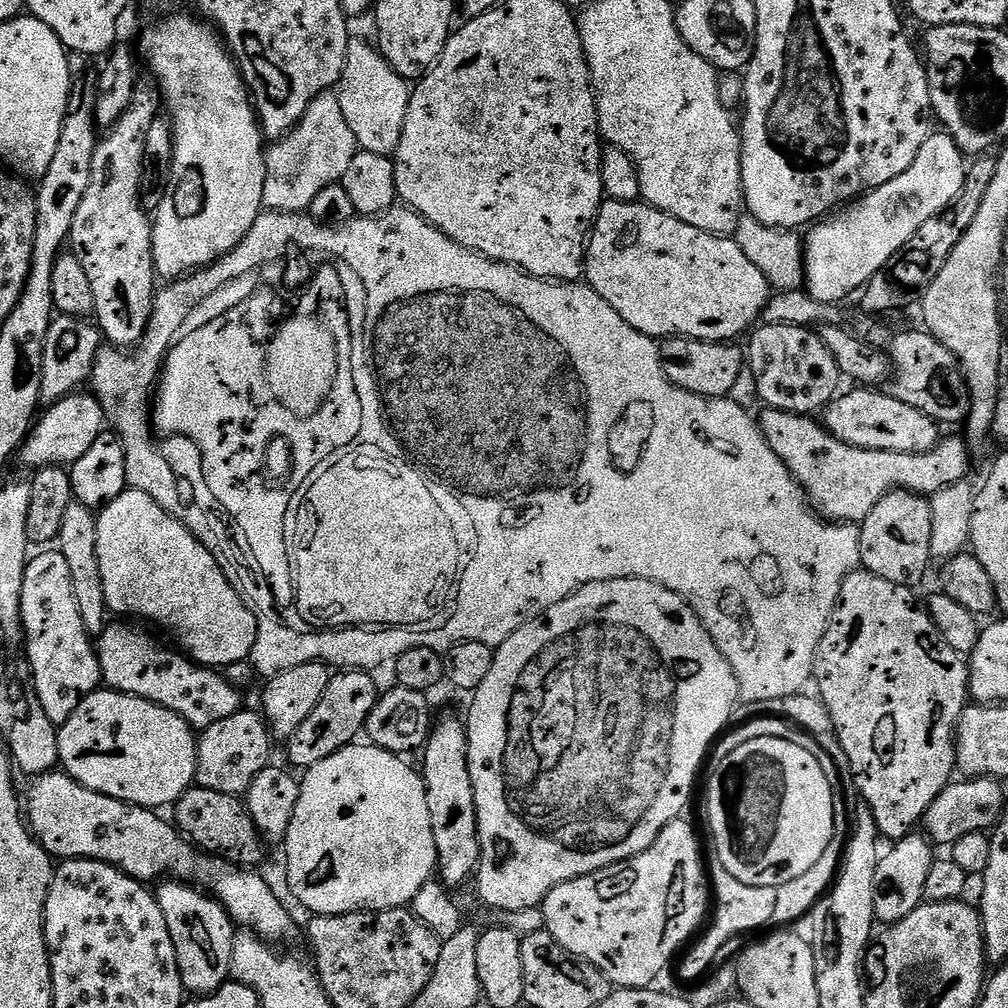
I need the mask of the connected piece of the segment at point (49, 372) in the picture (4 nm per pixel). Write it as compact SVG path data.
M57 315L46 334L46 346L42 354L42 390L41 401L51 406L64 396L70 396L81 387L80 384L92 374L92 364L102 347L102 333L91 319L82 316Z

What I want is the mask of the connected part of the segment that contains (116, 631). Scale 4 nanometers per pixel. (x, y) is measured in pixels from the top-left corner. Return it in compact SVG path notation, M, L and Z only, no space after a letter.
M109 623L99 633L95 645L100 660L100 679L111 691L125 692L154 702L187 722L193 730L203 730L241 711L240 692L217 669L206 668L179 651L171 652L155 644L144 632L131 628L131 623Z

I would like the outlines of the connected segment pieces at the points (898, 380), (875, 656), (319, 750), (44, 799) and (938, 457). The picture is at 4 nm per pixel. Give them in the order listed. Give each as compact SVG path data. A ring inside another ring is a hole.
M927 330L920 332L897 331L890 347L890 395L922 410L941 425L956 424L968 419L968 384L960 363L931 336Z
M857 570L848 575L842 582L836 608L832 612L826 634L818 646L814 669L814 688L815 684L817 688L815 691L818 693L818 699L826 706L829 718L834 722L834 730L838 734L838 742L842 742L842 750L846 750L851 775L856 775L859 799L867 804L881 836L888 842L895 842L909 835L915 829L912 827L915 824L917 827L923 821L934 798L938 798L938 794L942 794L942 790L953 779L956 772L956 724L970 703L968 660L961 653L955 652L950 642L946 642L946 638L942 638L927 607L912 592L915 591L909 585L886 582L886 578L878 578L878 574L867 570Z
M340 670L333 675L326 686L326 694L322 694L322 702L310 710L310 718L306 718L306 722L302 722L302 726L298 726L298 730L286 742L287 763L293 769L307 770L314 767L322 762L322 758L330 758L330 754L353 743L359 737L356 735L365 731L370 710L374 710L376 701L382 695L381 689L376 689L376 680L372 676L375 675L368 670Z
M53 770L45 772L42 776L37 776L31 781L32 784L28 788L28 796L26 792L26 819L29 829L36 841L44 847L49 856L59 858L61 861L65 860L97 860L98 862L106 862L110 866L114 866L118 870L122 870L130 878L141 882L155 882L163 881L165 878L179 880L183 883L193 886L199 886L203 891L215 896L216 901L228 912L228 917L231 918L233 925L239 926L241 929L247 930L260 937L265 942L271 942L273 945L280 946L283 940L288 940L296 932L296 924L292 921L292 916L288 913L288 908L279 900L278 897L272 893L272 888L259 876L259 871L256 870L241 870L239 867L233 866L226 860L220 860L216 856L210 856L207 852L199 851L195 844L189 842L185 837L181 836L179 831L171 823L168 824L163 820L163 815L157 814L153 809L140 808L137 804L123 804L118 798L110 798L106 794L98 794L94 790L90 790L86 786L82 786L77 782L73 776L68 775L63 770Z
M765 407L763 411L764 413L759 413L758 423L766 442L770 442L770 450L774 450L774 454L778 454L778 458L782 458L782 462L791 470L792 477L803 488L813 512L828 522L859 526L864 523L870 510L878 506L884 495L893 490L915 492L917 496L931 498L938 490L961 483L967 477L964 475L972 464L972 456L967 448L969 445L956 436L950 437L949 440L948 437L941 439L939 444L922 454L894 454L886 450L866 450L850 446L834 438L834 434L830 434L823 423L811 415L800 416L796 412L769 407Z

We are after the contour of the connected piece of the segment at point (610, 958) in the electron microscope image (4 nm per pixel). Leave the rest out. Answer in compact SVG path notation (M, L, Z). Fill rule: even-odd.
M681 818L669 822L660 831L656 841L642 850L642 854L606 866L594 874L562 882L562 886L554 886L554 890L546 894L542 911L547 932L567 952L590 962L615 987L647 988L655 985L656 979L663 974L664 967L671 962L672 955L676 951L679 953L705 923L710 908L706 860L702 852L700 856L700 844L696 841L695 830L686 821L687 819Z

